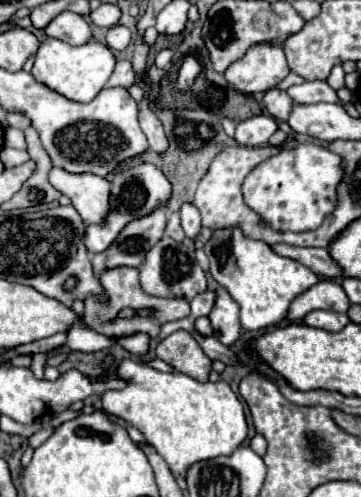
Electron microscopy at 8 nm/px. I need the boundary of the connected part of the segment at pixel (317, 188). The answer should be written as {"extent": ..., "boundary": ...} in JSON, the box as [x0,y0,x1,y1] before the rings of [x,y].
{"extent":[243,143,343,231],"boundary":[[[301,143],[297,149],[281,151],[279,155],[263,161],[243,183],[247,205],[279,231],[309,231],[335,207],[335,183],[343,177],[339,155],[313,143]]]}

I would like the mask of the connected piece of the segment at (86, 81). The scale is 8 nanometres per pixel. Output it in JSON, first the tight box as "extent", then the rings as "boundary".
{"extent":[31,37,117,103],"boundary":[[[47,37],[35,55],[35,65],[33,65],[31,73],[35,75],[35,79],[39,79],[39,83],[65,95],[67,99],[79,101],[79,103],[89,103],[109,81],[109,77],[115,69],[115,63],[117,63],[117,59],[115,59],[113,51],[109,49],[109,45],[103,45],[95,39],[75,47],[65,41]]]}

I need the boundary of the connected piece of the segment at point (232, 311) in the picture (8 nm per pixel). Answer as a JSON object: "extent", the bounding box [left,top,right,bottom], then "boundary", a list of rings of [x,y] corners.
{"extent":[209,287,241,347],"boundary":[[[223,287],[217,289],[217,299],[209,313],[209,321],[211,321],[211,327],[217,331],[215,337],[223,345],[231,347],[239,339],[239,335],[241,335],[239,307]]]}

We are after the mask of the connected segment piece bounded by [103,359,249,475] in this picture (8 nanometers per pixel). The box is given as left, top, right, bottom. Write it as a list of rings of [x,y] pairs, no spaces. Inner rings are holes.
[[[123,359],[119,363],[119,375],[127,381],[127,387],[121,391],[105,391],[103,393],[103,411],[123,417],[127,423],[137,427],[143,433],[143,437],[167,461],[173,475],[185,475],[185,471],[191,463],[197,463],[203,459],[215,459],[219,455],[231,457],[231,453],[247,439],[249,427],[245,421],[243,403],[239,401],[239,397],[233,393],[233,389],[225,381],[201,383],[189,375],[161,373],[151,367],[133,363],[129,359]]]

